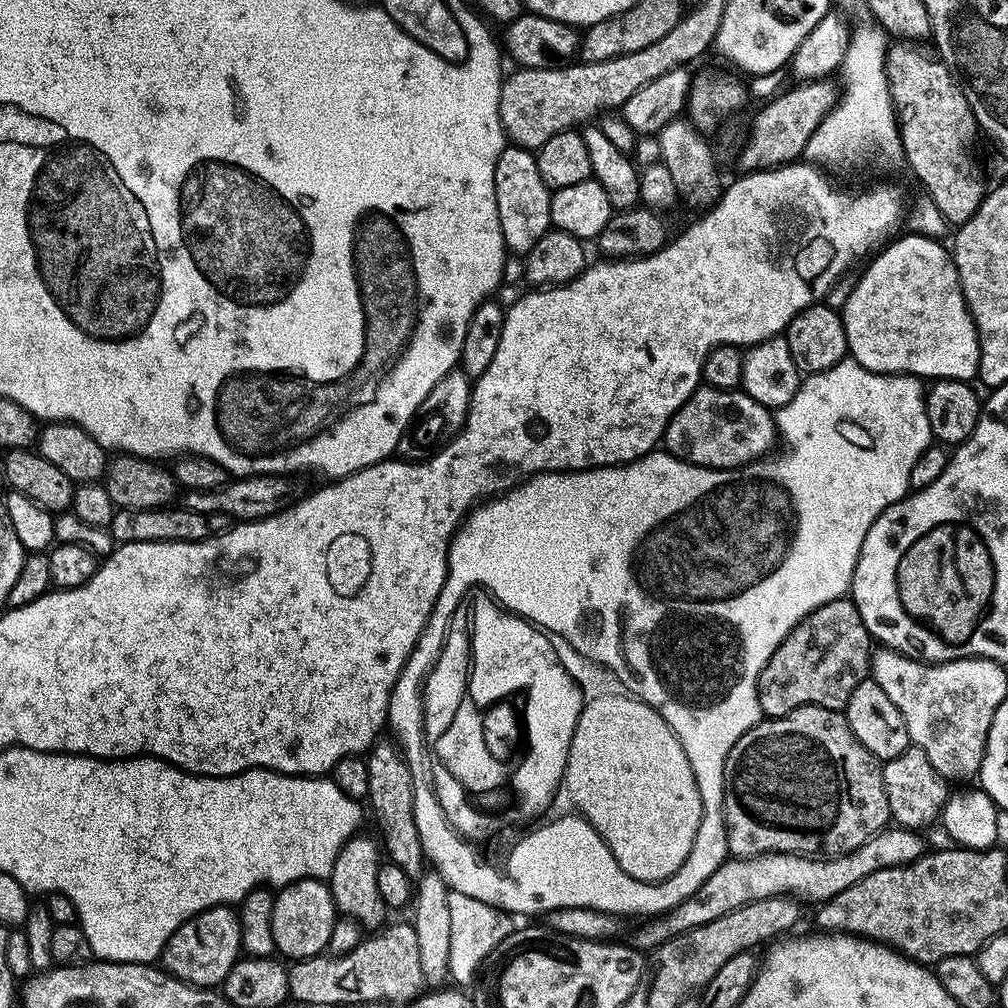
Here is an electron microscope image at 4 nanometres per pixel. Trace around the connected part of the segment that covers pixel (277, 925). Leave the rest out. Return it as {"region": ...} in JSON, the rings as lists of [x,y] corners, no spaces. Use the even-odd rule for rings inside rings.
{"region":[[[296,880],[293,884],[279,889],[274,896],[274,910],[270,918],[270,930],[274,930],[274,946],[281,957],[289,956],[289,961],[308,960],[321,955],[330,942],[330,934],[338,917],[332,891],[322,880]]]}

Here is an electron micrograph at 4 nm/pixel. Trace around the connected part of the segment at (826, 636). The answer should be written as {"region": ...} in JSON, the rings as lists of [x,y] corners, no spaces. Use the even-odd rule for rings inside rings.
{"region":[[[841,598],[826,602],[816,608],[800,623],[786,634],[786,638],[774,650],[774,654],[760,671],[756,683],[760,711],[765,717],[785,716],[790,710],[802,706],[822,706],[826,710],[839,712],[847,709],[850,694],[854,694],[854,686],[862,682],[870,672],[870,637],[856,605],[851,599]]]}

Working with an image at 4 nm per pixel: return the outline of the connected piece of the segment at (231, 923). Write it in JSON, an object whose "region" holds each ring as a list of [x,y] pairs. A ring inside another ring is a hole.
{"region":[[[232,906],[208,908],[190,917],[166,942],[162,953],[162,968],[171,979],[194,988],[215,989],[223,985],[226,974],[241,957],[240,918]]]}

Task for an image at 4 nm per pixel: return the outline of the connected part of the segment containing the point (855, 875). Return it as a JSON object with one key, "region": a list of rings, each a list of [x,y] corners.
{"region":[[[889,826],[871,836],[861,848],[856,848],[852,852],[841,852],[839,856],[831,858],[798,856],[794,852],[759,852],[757,856],[729,858],[722,866],[718,866],[718,870],[714,870],[714,874],[710,874],[710,878],[706,878],[706,882],[702,882],[702,886],[698,886],[698,890],[694,890],[694,894],[690,894],[690,898],[686,898],[681,904],[671,905],[667,912],[657,915],[651,922],[641,923],[644,925],[636,932],[636,944],[640,948],[655,950],[675,936],[681,936],[683,932],[689,932],[698,926],[706,926],[706,922],[714,922],[714,918],[722,918],[722,914],[730,914],[752,902],[770,900],[773,896],[787,896],[800,902],[832,900],[850,886],[854,886],[854,882],[862,882],[862,878],[878,870],[900,868],[903,864],[913,864],[919,860],[926,852],[924,840],[920,836],[923,835],[919,831],[910,828]]]}

